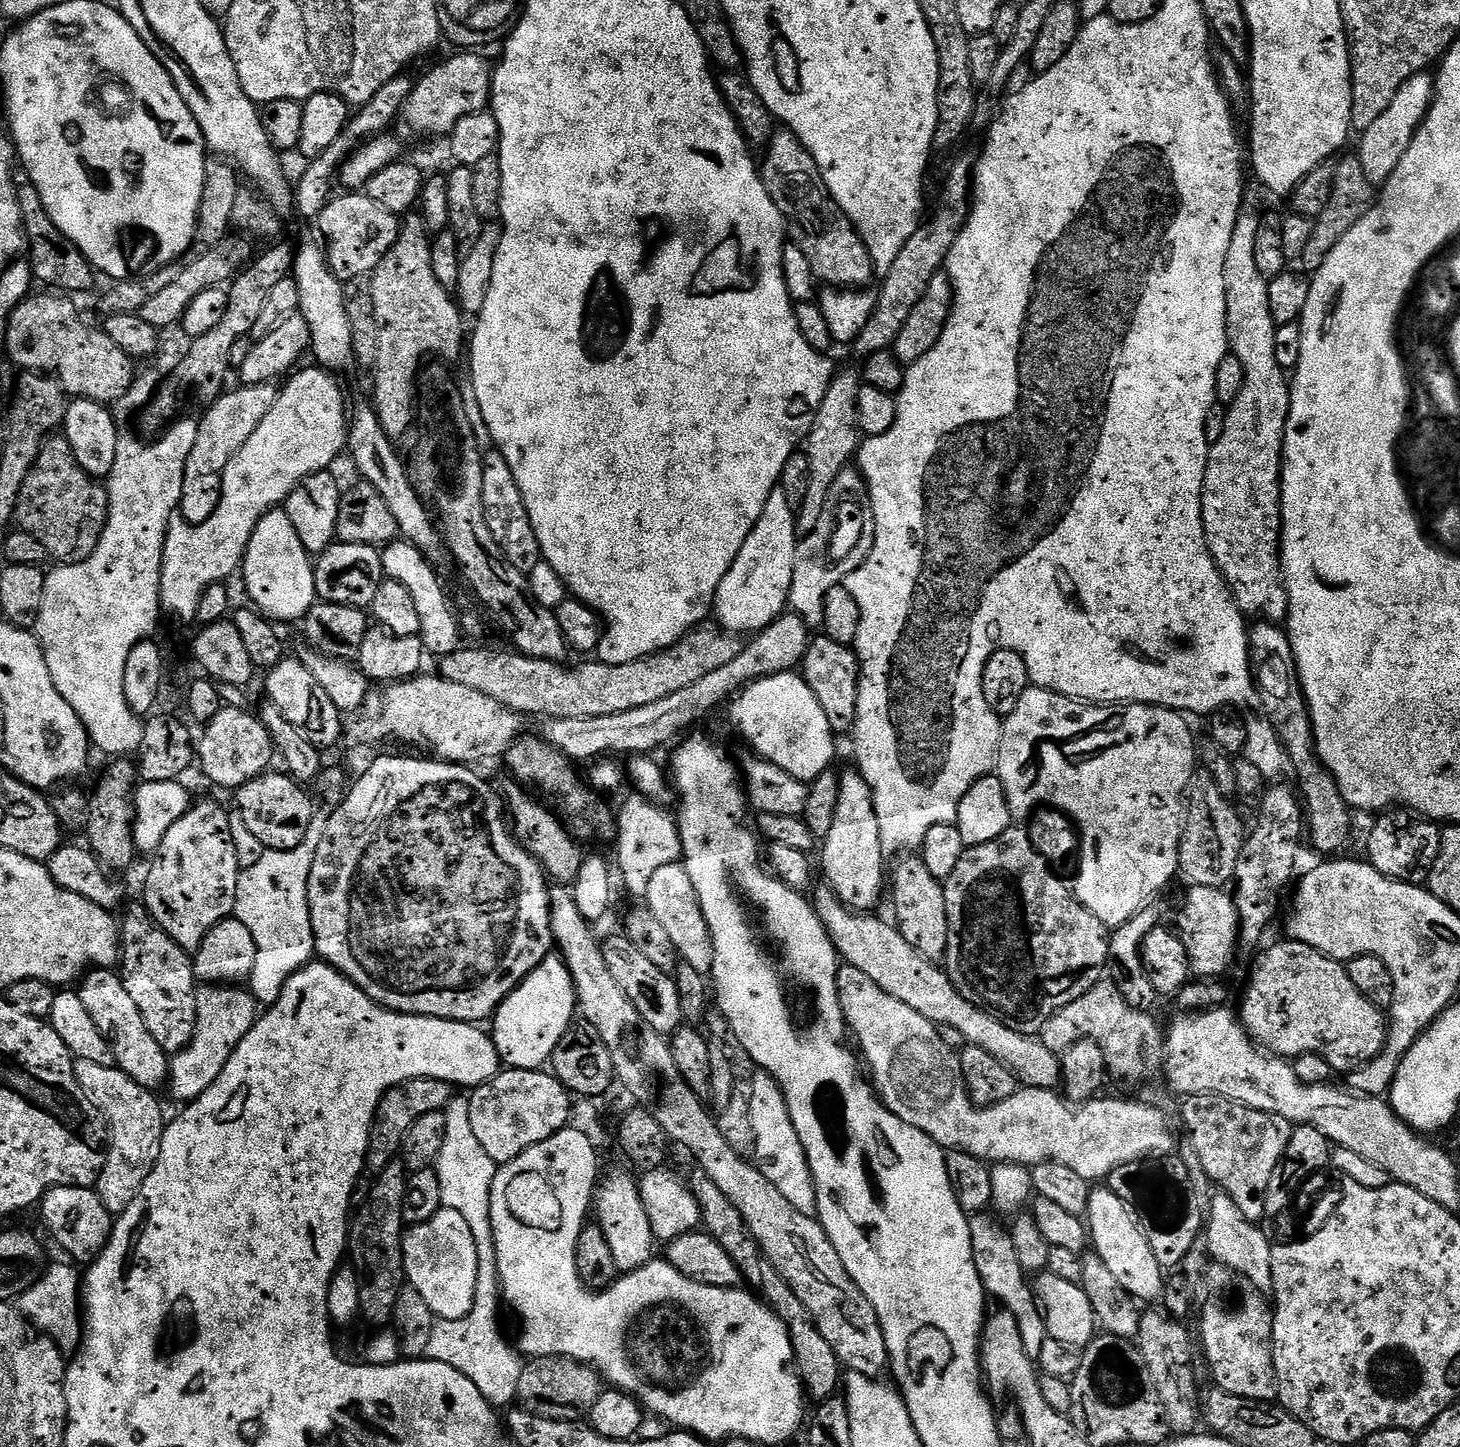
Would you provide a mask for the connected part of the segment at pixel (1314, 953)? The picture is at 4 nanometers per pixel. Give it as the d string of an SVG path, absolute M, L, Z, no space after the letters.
M1291 938L1272 944L1256 960L1256 969L1248 980L1244 1001L1238 1007L1241 1024L1263 1051L1281 1058L1295 1058L1302 1054L1318 1054L1330 1062L1333 1073L1355 1072L1370 1058L1374 1058L1388 1042L1388 1021L1385 1013L1376 1008L1350 982L1347 967L1310 946Z

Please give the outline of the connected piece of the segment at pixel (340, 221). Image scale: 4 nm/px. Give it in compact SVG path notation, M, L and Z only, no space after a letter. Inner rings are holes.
M352 190L344 195L348 196L333 195L314 224L320 227L330 270L340 281L347 282L371 277L400 236L402 220L363 191Z

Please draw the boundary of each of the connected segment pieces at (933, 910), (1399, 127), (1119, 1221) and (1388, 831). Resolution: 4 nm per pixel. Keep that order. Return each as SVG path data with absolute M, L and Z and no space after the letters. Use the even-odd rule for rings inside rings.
M908 854L896 869L890 872L890 896L892 908L896 911L894 923L897 930L922 954L922 958L933 962L943 961L950 934L950 922L946 922L946 894L941 881L926 870L926 862L916 854Z
M1421 74L1410 78L1410 82L1406 82L1402 90L1398 90L1398 94L1394 94L1394 102L1386 106L1386 114L1382 114L1382 118L1378 118L1378 122L1374 122L1370 130L1362 133L1359 137L1358 159L1368 180L1383 182L1390 178L1390 174L1394 174L1398 162L1402 162L1402 154L1406 154L1416 131L1420 129L1420 123L1427 118L1433 99L1434 80L1431 75Z
M1096 1186L1091 1189L1086 1227L1094 1252L1100 1256L1111 1274L1114 1274L1118 1286L1124 1288L1134 1301L1159 1301L1163 1297L1165 1269L1160 1267L1158 1258L1154 1258L1154 1250L1150 1250L1150 1242L1146 1242L1146 1234L1142 1234L1140 1223L1136 1221L1132 1211L1122 1202L1122 1198L1118 1198L1118 1194L1111 1192L1107 1186Z
M1388 810L1375 817L1376 825L1368 832L1367 863L1381 874L1403 884L1427 885L1434 858L1440 853L1439 823L1421 818L1408 810Z

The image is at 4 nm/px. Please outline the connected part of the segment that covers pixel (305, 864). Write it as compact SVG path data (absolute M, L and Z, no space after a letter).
M317 811L310 830L306 830L306 838L302 838L298 847L285 852L261 851L256 864L249 868L247 865L240 873L234 916L250 930L257 947L257 961L250 977L250 991L257 1005L271 1006L278 1002L288 979L313 963L316 956L308 905L308 879L318 842L322 842L322 834L326 834L328 817L327 811Z

